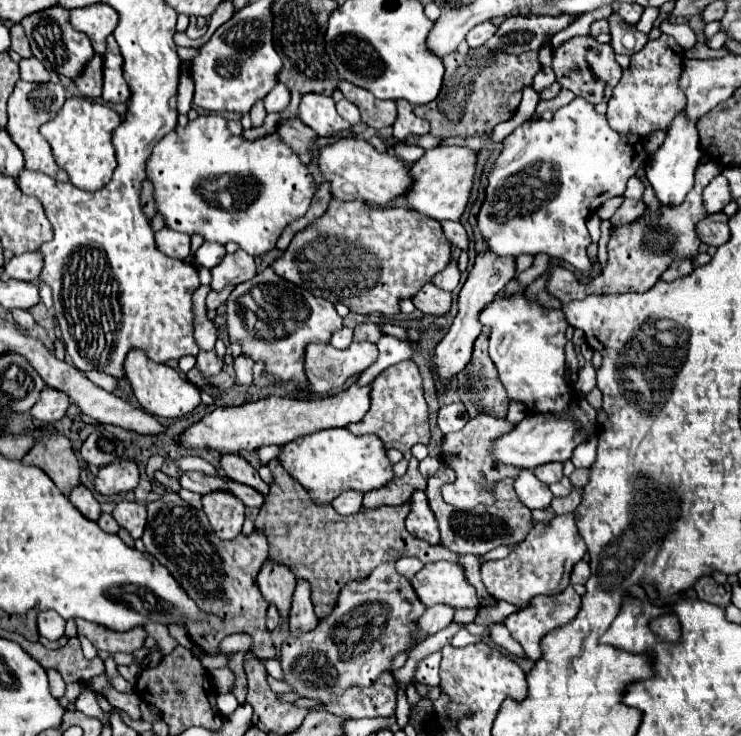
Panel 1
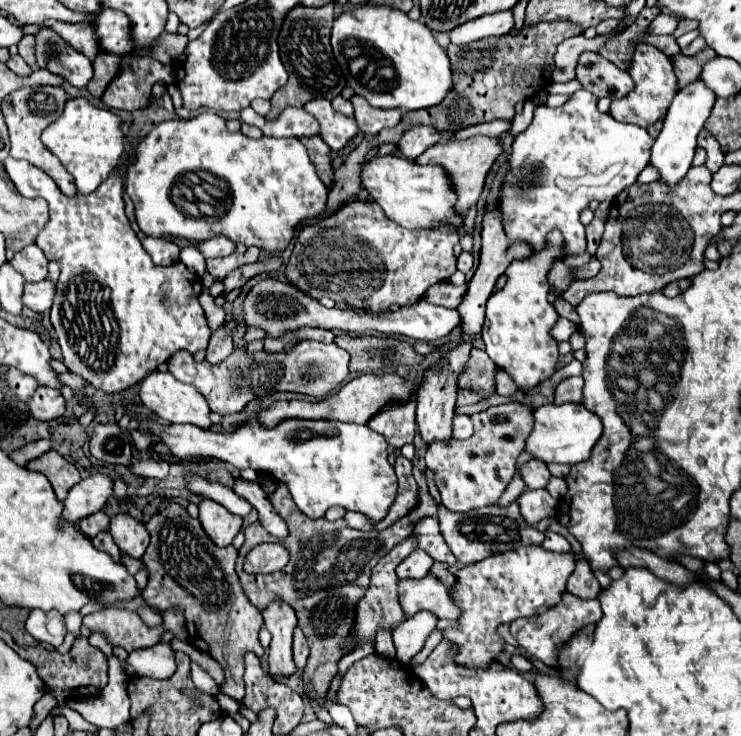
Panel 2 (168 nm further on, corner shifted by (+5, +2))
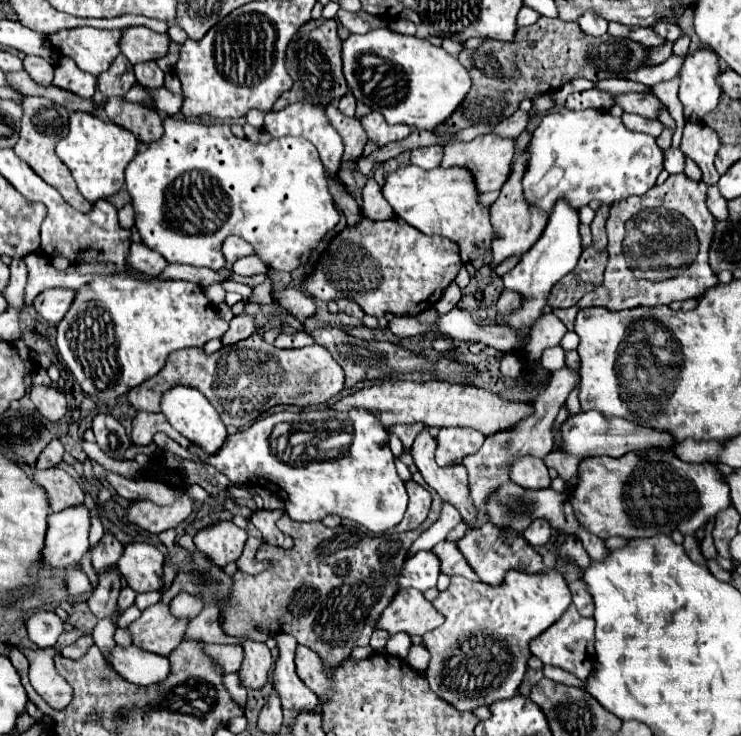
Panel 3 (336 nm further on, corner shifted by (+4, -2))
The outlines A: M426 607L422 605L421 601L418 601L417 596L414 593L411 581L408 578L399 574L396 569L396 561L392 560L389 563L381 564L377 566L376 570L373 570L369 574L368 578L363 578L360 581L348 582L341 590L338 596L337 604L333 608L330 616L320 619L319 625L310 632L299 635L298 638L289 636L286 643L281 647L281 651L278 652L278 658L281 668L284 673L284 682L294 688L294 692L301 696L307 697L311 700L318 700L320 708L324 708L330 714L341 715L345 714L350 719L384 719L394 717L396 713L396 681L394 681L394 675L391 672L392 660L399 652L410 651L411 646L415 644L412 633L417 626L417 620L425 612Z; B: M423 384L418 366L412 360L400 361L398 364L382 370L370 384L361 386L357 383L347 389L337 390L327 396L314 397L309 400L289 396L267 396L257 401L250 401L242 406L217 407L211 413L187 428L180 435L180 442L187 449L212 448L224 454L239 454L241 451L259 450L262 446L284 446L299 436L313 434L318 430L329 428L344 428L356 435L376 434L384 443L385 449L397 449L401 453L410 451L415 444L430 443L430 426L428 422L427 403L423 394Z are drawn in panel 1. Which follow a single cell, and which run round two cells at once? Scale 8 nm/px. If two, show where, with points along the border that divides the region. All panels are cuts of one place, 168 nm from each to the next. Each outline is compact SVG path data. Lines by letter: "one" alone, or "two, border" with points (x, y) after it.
A: two, border (390, 671), (384, 671), (369, 685), (354, 684), (347, 687), (323, 707)
B: two, border (370, 383), (371, 392), (368, 409), (358, 421), (345, 426)

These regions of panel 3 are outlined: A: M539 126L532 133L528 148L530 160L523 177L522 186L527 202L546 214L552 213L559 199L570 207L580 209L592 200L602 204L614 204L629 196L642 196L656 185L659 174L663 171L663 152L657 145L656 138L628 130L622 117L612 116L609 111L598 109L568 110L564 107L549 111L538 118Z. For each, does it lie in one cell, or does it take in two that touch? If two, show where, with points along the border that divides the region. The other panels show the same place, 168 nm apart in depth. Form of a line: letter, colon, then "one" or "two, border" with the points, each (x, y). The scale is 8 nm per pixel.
A: one

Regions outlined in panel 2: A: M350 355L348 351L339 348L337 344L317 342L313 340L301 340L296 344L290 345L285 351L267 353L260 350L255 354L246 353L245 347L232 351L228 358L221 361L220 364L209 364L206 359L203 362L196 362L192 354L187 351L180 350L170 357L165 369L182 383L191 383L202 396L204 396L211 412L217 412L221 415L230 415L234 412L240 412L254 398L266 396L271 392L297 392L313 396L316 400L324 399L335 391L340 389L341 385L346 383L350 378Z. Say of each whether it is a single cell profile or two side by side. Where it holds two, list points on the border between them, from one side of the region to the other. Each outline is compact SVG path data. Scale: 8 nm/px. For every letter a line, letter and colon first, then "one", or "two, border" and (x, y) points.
A: one

